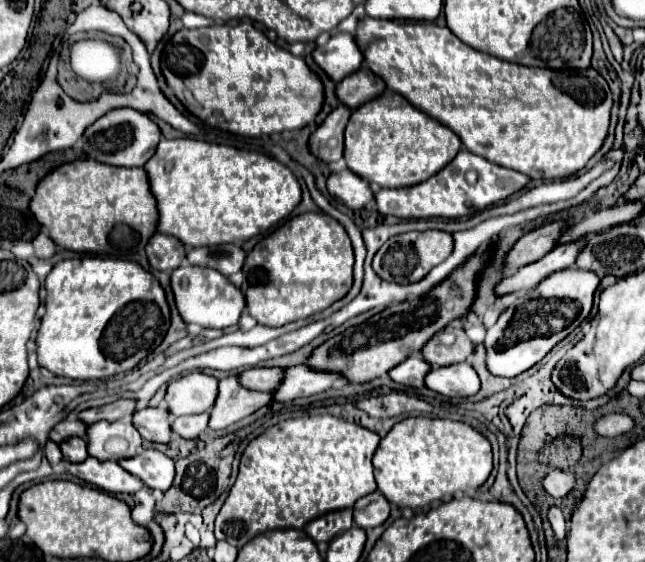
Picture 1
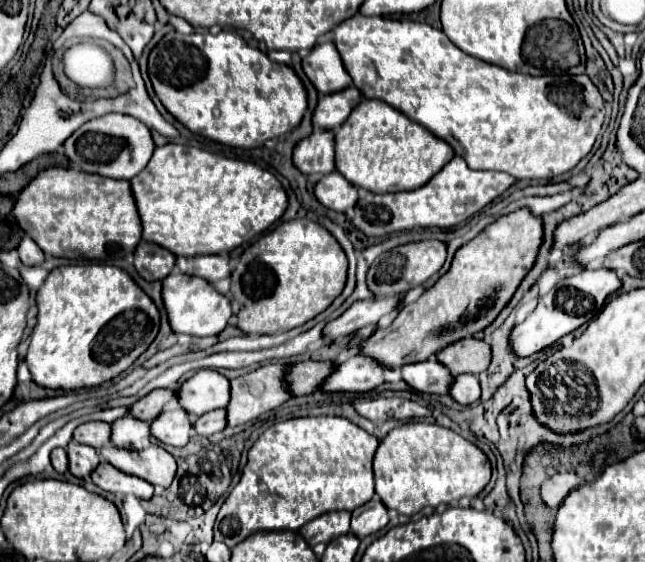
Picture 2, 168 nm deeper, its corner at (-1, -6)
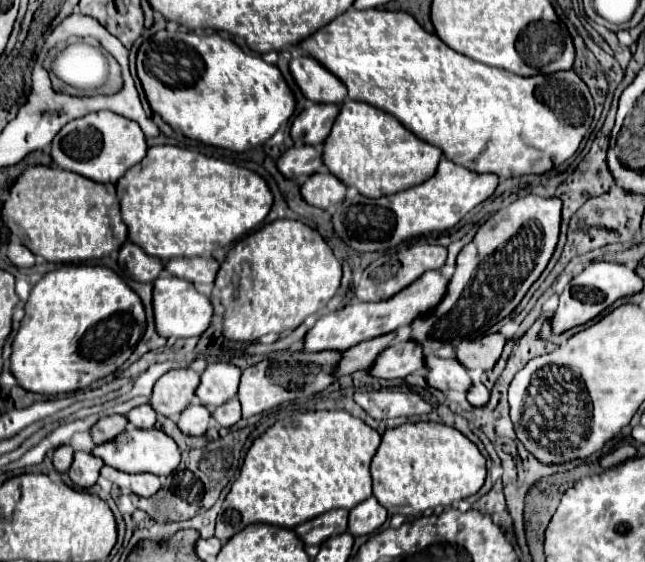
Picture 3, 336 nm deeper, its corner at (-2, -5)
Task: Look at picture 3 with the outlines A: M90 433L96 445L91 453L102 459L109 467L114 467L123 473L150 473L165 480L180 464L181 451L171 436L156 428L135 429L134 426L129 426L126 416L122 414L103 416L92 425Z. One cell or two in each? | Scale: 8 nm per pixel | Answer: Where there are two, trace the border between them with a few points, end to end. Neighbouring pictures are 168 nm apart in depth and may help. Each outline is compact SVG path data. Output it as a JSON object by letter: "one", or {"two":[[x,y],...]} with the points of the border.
{"A":{"two":[[128,425],[120,434],[96,446]]}}

